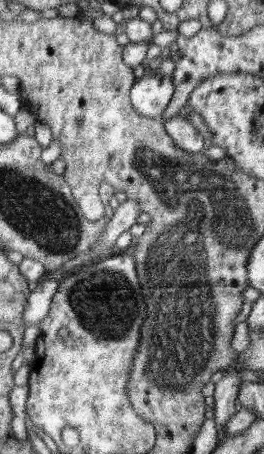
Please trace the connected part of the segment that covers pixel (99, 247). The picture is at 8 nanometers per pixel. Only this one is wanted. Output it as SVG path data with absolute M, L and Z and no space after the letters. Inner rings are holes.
M126 198L126 202L122 202L122 204L118 206L118 210L114 210L114 214L112 214L112 218L108 220L108 224L104 224L104 236L100 236L98 244L92 248L92 254L78 254L74 260L68 260L68 262L66 262L66 264L62 264L56 272L48 274L48 278L40 280L40 282L36 284L36 288L34 288L32 296L28 296L28 304L26 304L26 310L24 310L24 324L26 324L26 326L40 324L40 320L50 312L50 302L52 302L52 296L54 296L54 294L56 294L56 290L58 290L58 282L62 280L62 274L64 274L64 272L68 272L68 270L72 270L74 266L82 266L84 262L96 262L96 260L106 258L106 256L114 250L114 244L116 244L118 236L120 236L122 232L128 232L128 230L130 230L130 226L132 226L132 224L136 224L138 214L140 214L138 202L136 202L134 198Z

